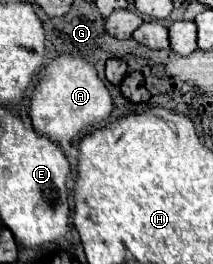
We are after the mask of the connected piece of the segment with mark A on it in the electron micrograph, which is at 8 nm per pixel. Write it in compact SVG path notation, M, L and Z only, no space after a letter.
M60 54L42 68L30 96L30 118L34 130L46 134L54 142L76 140L104 122L112 112L112 98L106 84L98 78L96 68L80 56Z

